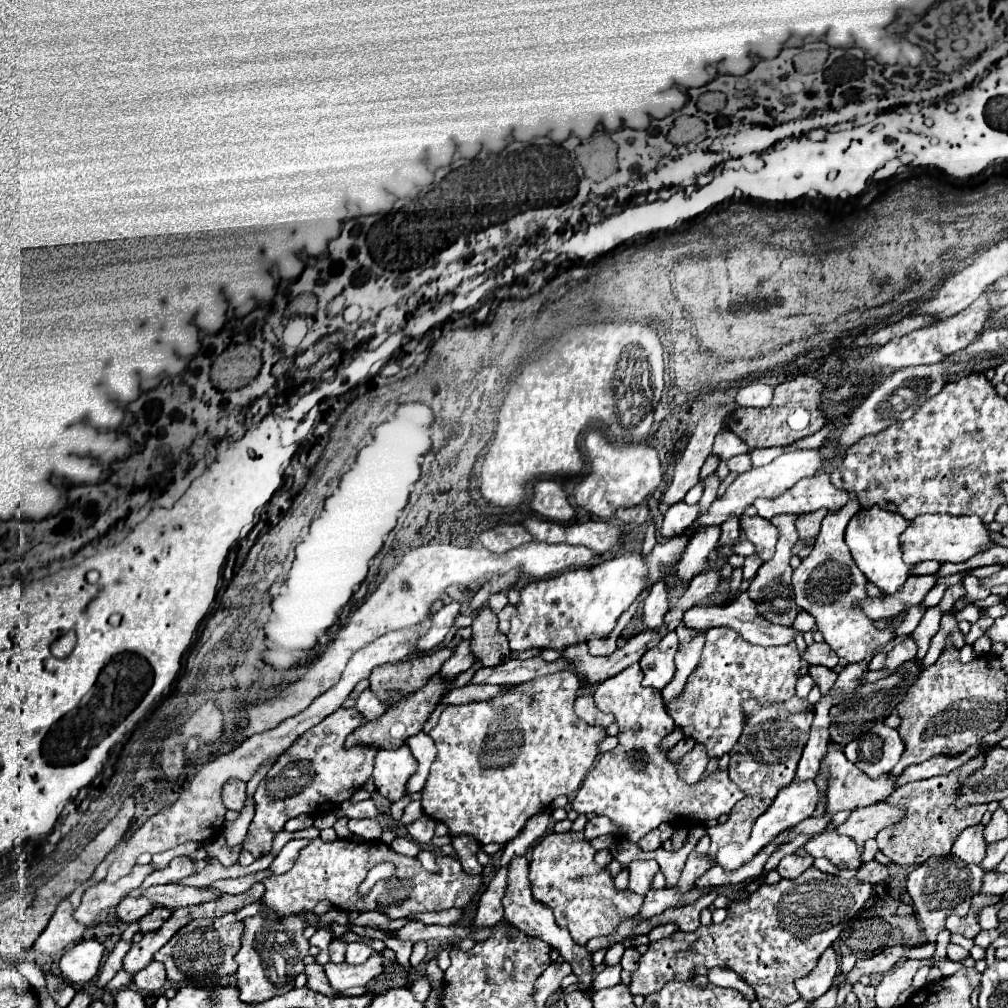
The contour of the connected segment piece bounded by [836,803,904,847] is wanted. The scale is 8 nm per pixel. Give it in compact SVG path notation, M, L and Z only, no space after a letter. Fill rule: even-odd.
M886 803L874 805L874 807L856 809L856 811L848 817L848 821L836 829L836 833L852 837L852 839L862 847L868 839L876 837L882 827L888 827L888 825L896 823L902 815L904 815L902 809L898 809L898 807L888 807Z

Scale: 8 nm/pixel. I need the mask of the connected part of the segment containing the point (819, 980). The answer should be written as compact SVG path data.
M826 949L822 953L822 957L818 959L816 967L812 969L812 973L796 979L796 991L800 993L800 999L812 1001L812 999L818 999L820 995L824 995L830 989L836 973L838 973L836 953L834 953L834 949Z

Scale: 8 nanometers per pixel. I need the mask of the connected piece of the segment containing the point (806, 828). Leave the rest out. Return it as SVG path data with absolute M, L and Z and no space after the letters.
M822 815L822 817L810 817L806 821L802 821L798 827L792 827L794 835L790 837L790 841L800 835L800 833L806 833L806 835L818 835L824 831L824 827L828 825L828 815Z

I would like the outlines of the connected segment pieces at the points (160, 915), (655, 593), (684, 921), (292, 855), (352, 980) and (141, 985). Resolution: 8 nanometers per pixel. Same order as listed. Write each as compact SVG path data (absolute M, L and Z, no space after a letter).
M158 907L154 911L150 911L150 915L144 915L138 923L140 923L140 933L148 933L152 929L158 929L162 927L162 923L172 915L170 909L164 909L164 907Z
M658 581L652 585L652 591L644 601L644 615L642 615L644 629L658 629L668 609L670 609L670 597L668 597L666 583Z
M708 893L708 895L702 895L700 899L696 899L694 903L690 905L684 905L684 907L678 907L678 909L666 909L664 913L660 913L658 917L652 917L648 921L642 921L634 935L646 935L650 929L654 929L656 925L664 925L664 923L676 923L680 927L680 931L696 931L700 927L700 911L710 907L716 899L716 893Z
M292 839L292 841L288 841L282 847L282 851L278 853L278 857L272 861L270 871L272 873L284 873L286 869L290 869L296 863L296 859L298 859L300 849L304 849L308 843L310 843L310 839Z
M374 953L362 965L348 965L348 963L334 965L334 963L330 963L330 985L338 991L344 991L344 989L356 987L356 985L368 985L370 979L374 979L376 975L382 973L382 965L384 965L384 959L378 953Z
M152 961L148 967L144 967L144 971L138 973L138 977L134 977L134 985L146 993L158 993L164 987L164 983L166 969L158 961Z

